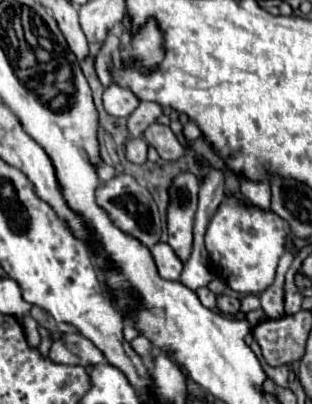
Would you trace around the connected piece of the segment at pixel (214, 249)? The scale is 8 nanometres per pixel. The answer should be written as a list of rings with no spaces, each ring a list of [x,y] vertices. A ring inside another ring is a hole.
[[[233,197],[219,205],[213,215],[207,233],[205,247],[209,251],[215,273],[233,289],[247,295],[263,293],[275,279],[277,263],[285,251],[289,237],[289,225],[271,211],[247,209],[239,205]]]

